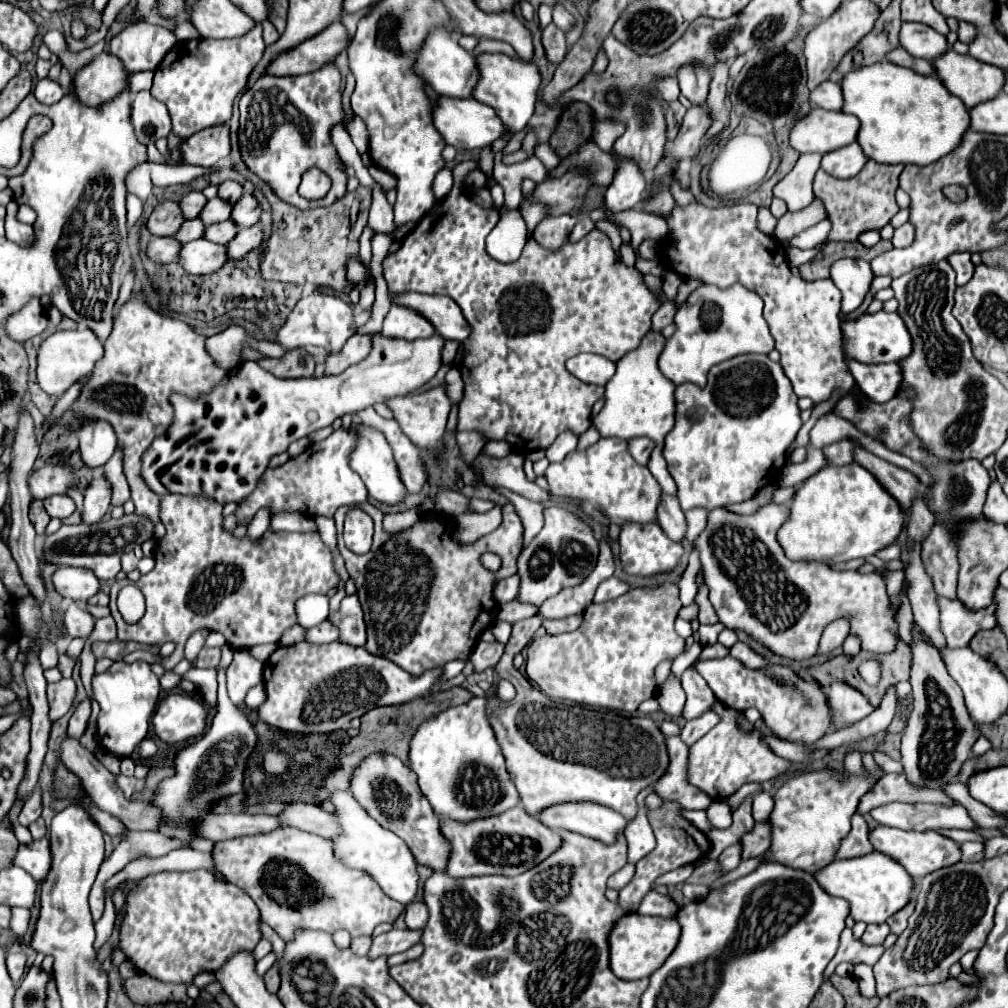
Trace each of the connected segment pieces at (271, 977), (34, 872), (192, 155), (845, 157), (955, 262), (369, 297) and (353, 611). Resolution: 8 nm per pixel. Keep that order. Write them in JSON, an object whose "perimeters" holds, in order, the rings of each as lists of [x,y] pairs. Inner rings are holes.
{"perimeters":[[[[270,967],[266,973],[264,973],[264,983],[266,983],[266,989],[270,991],[270,993],[276,993],[278,991],[278,983],[280,983],[280,979],[278,979],[278,971],[276,971],[276,967]]],[[[44,837],[42,841],[32,841],[28,845],[20,845],[12,863],[16,867],[22,867],[24,871],[28,871],[36,881],[40,881],[42,875],[46,875],[48,867],[50,867],[48,839]]],[[[216,125],[204,129],[180,145],[180,155],[186,165],[200,165],[200,167],[216,167],[216,163],[230,153],[230,139],[228,139],[228,125]]],[[[850,143],[846,147],[840,147],[836,151],[824,153],[820,161],[820,169],[824,169],[828,175],[838,177],[838,179],[848,179],[864,167],[868,157],[860,151],[858,143]]],[[[954,253],[948,259],[956,271],[956,285],[964,285],[972,273],[974,273],[974,265],[970,261],[970,253]]],[[[372,276],[370,283],[367,283],[360,292],[359,305],[364,310],[370,309],[375,301],[375,281]]],[[[346,595],[344,597],[344,605],[328,615],[328,621],[332,621],[332,625],[338,629],[340,643],[352,645],[352,647],[362,647],[364,639],[366,639],[366,625],[362,619],[362,607],[356,595]]]]}

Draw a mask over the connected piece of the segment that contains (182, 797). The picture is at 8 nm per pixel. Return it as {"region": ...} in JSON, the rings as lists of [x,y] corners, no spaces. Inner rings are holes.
{"region":[[[218,693],[218,713],[204,733],[204,737],[188,747],[184,747],[176,755],[176,775],[164,779],[156,791],[152,805],[160,807],[168,819],[174,821],[174,827],[162,827],[160,831],[178,837],[178,839],[194,839],[190,829],[190,821],[202,813],[208,813],[210,803],[224,795],[240,793],[242,791],[242,775],[246,767],[246,759],[256,745],[256,733],[248,717],[230,703],[226,695]]]}

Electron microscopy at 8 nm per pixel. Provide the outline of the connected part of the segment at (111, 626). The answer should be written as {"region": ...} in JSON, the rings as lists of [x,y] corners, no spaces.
{"region":[[[112,615],[96,619],[88,641],[94,643],[94,641],[114,641],[114,639],[116,639],[116,623],[114,623]]]}

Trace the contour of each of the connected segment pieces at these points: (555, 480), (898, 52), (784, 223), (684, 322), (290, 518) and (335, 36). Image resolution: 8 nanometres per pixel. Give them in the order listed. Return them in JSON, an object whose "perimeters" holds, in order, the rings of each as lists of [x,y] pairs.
{"perimeters":[[[[600,437],[598,443],[588,449],[574,449],[560,463],[550,463],[546,469],[546,481],[550,493],[556,497],[570,497],[580,501],[580,509],[594,521],[608,527],[616,523],[618,527],[626,523],[654,523],[656,509],[660,503],[662,489],[648,467],[634,461],[628,451],[628,441],[618,437]]],[[[894,47],[892,51],[888,51],[886,59],[892,61],[894,65],[900,65],[900,67],[910,67],[912,65],[912,55],[908,55],[908,51],[904,51],[902,47]]],[[[814,199],[814,203],[802,211],[788,211],[784,217],[778,219],[778,225],[776,225],[776,231],[774,231],[774,237],[778,241],[782,239],[792,239],[796,237],[798,233],[802,233],[804,229],[816,225],[818,221],[826,219],[826,211],[824,211],[824,205],[820,203],[820,199]]],[[[700,285],[676,311],[674,325],[676,331],[666,341],[666,347],[658,359],[660,371],[674,385],[690,381],[704,387],[706,375],[714,365],[742,353],[770,353],[774,349],[768,323],[762,319],[760,297],[740,285],[728,289]]],[[[277,513],[270,516],[270,529],[276,531],[308,531],[316,533],[318,527],[314,519],[299,513]]],[[[340,21],[332,23],[318,35],[298,43],[296,47],[280,53],[266,67],[266,75],[302,75],[320,69],[324,63],[334,61],[334,57],[346,49],[348,33]]]]}

